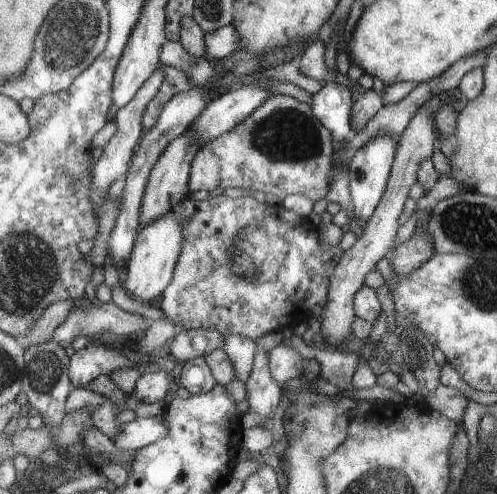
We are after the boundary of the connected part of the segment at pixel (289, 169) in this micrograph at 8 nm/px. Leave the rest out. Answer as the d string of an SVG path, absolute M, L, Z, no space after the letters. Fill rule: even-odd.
M271 95L270 98L266 98L255 110L252 110L244 120L232 126L231 130L217 135L211 142L202 144L201 147L197 149L190 164L189 180L187 183L188 189L190 192L200 191L200 189L209 192L214 191L214 189L223 190L234 189L234 187L236 187L236 189L248 189L248 191L251 192L263 191L264 193L270 193L270 195L276 195L280 200L290 194L300 194L308 198L311 202L318 201L326 195L326 191L328 191L329 188L329 178L331 177L330 157L332 157L332 139L330 139L330 134L331 132L323 126L323 123L320 123L320 120L316 119L316 116L311 111L310 105L307 103L302 103L287 95Z

